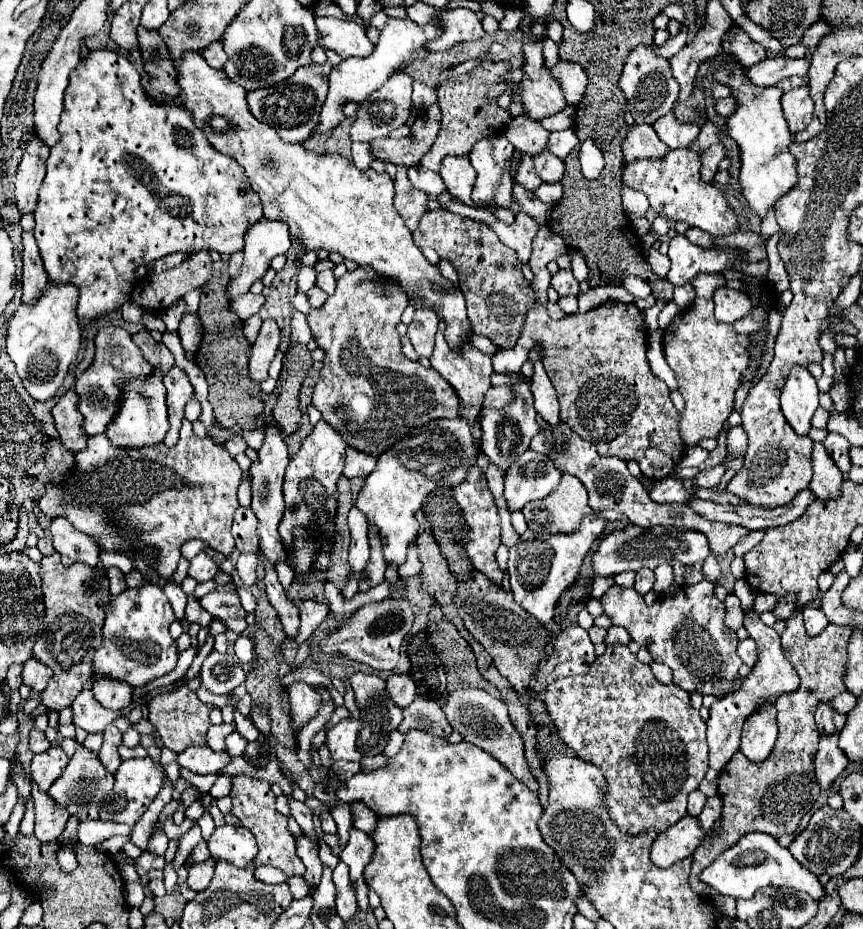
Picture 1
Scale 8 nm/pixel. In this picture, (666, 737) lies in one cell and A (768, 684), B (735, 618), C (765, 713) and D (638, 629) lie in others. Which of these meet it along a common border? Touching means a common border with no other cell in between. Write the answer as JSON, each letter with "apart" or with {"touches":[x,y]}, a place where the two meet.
{"A":{"touches":[707,744]},"B":"apart","C":"apart","D":{"touches":[681,687]}}

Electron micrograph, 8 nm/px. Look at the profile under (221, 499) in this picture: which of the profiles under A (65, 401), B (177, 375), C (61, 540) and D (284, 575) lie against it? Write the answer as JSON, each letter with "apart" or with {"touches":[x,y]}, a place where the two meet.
{"A":{"touches":[85,447]},"B":{"touches":[178,435]},"C":{"touches":[79,530]},"D":"apart"}

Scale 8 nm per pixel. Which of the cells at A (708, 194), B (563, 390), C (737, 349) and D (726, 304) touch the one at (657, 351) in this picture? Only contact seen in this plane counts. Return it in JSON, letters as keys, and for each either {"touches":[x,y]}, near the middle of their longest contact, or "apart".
{"A":"apart","B":{"touches":[651,367]},"C":{"touches":[667,361]},"D":"apart"}

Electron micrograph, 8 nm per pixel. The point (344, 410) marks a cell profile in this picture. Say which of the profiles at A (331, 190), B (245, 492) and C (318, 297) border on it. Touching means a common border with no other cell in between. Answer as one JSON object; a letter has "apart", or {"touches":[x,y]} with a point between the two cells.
{"A":{"touches":[370,269]},"B":"apart","C":{"touches":[321,305]}}

